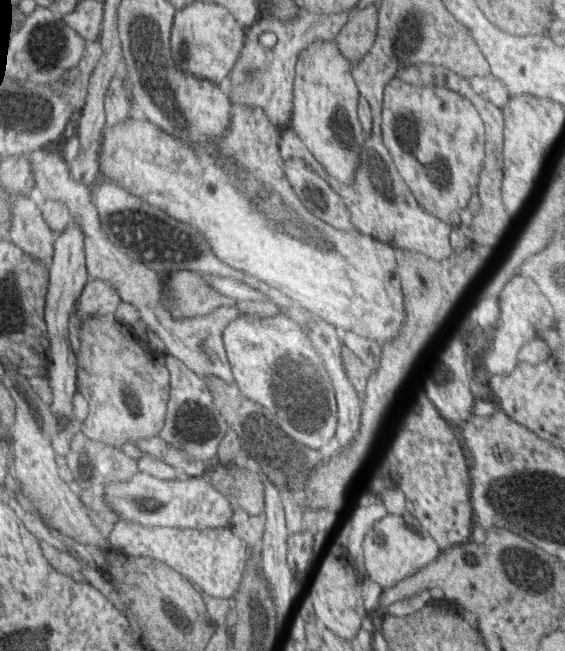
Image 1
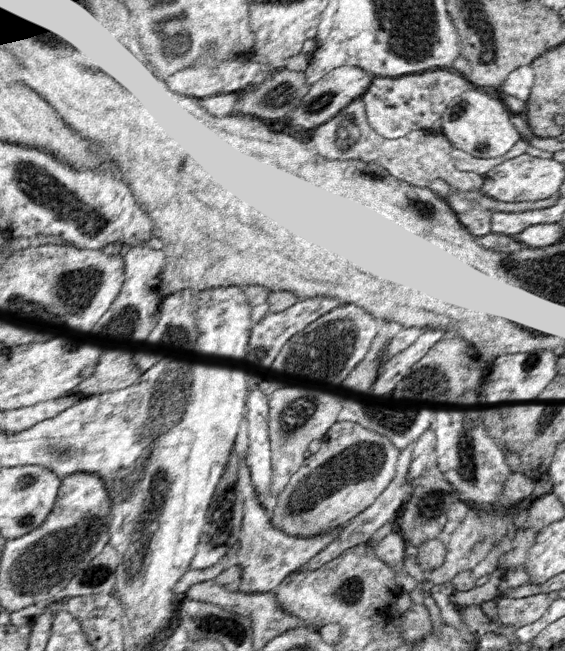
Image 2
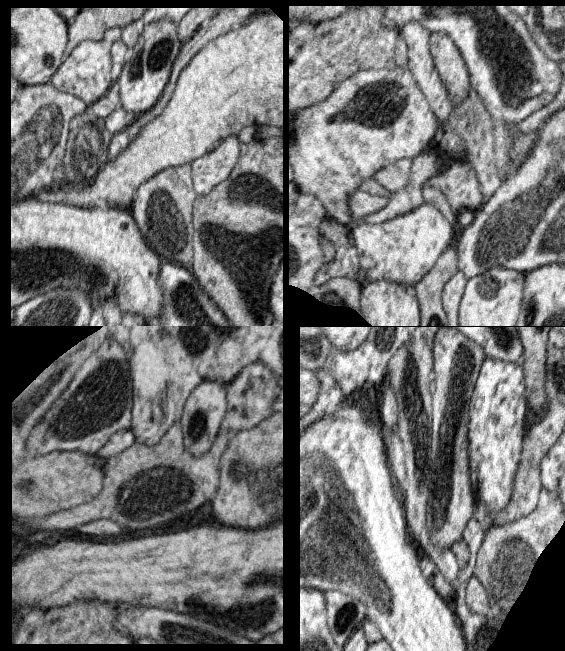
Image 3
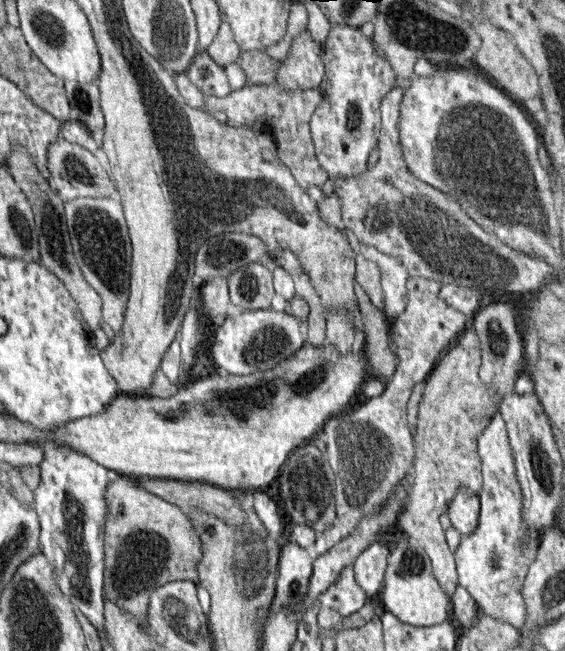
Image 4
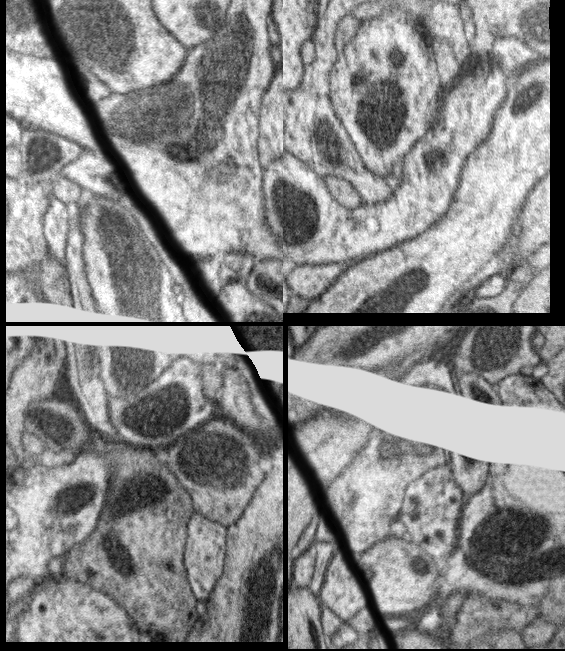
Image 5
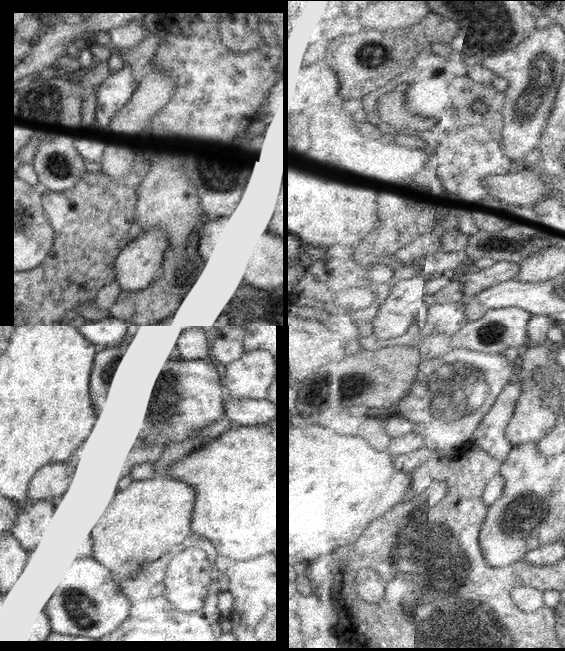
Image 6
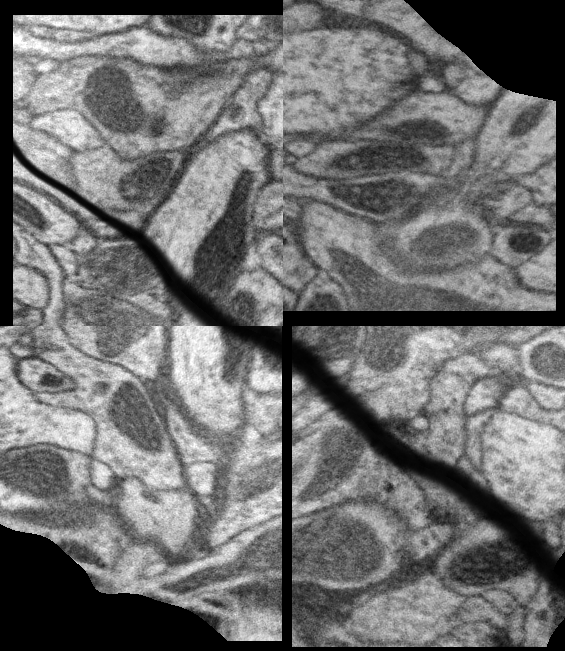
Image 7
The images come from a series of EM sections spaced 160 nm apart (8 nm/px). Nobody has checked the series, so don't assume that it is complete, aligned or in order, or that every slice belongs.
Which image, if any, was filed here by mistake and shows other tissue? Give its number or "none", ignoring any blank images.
6

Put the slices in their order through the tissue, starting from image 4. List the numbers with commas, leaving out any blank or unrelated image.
4, 7, 3, 5, 2, 1

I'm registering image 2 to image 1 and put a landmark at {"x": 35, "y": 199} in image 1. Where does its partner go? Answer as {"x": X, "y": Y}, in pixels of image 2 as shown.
{"x": 212, "y": 605}

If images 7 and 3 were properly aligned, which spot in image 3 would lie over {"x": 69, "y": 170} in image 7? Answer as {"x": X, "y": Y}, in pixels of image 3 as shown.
{"x": 182, "y": 146}

